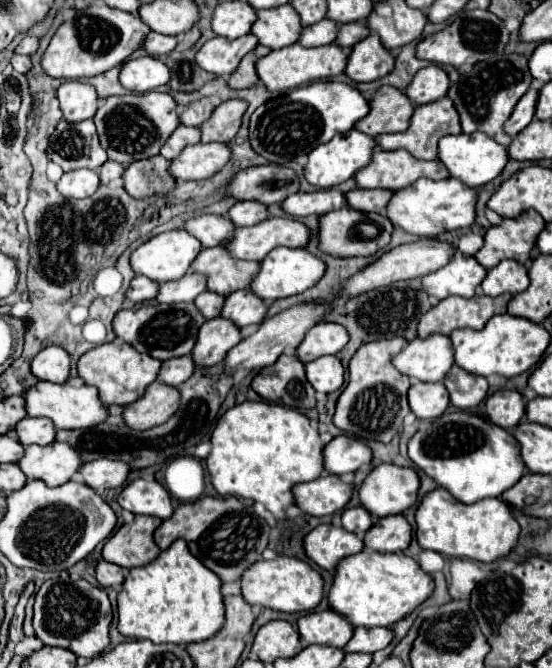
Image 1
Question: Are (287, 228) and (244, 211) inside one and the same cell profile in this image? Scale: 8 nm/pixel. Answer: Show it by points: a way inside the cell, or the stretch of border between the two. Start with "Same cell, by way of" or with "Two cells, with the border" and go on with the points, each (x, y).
Two cells, with the border (235, 227), (255, 226), (256, 224), (259, 224), (260, 222), (267, 220), (267, 218)

